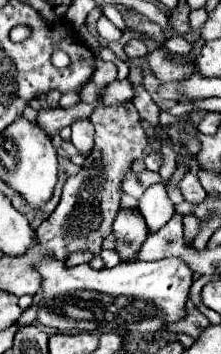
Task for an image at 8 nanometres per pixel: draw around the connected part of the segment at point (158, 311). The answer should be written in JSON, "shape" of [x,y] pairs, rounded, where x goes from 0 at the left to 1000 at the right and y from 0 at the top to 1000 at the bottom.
{"shape":[[[204,718],[158,740],[158,763],[186,774],[186,853],[167,881],[167,915],[231,921],[276,938],[439,938],[566,927],[584,938],[638,938],[647,949],[747,938],[756,915],[810,910],[846,893],[837,859],[873,774],[810,729],[756,729],[710,740],[593,740],[475,763],[421,763],[403,746],[294,751],[240,718]]]}

